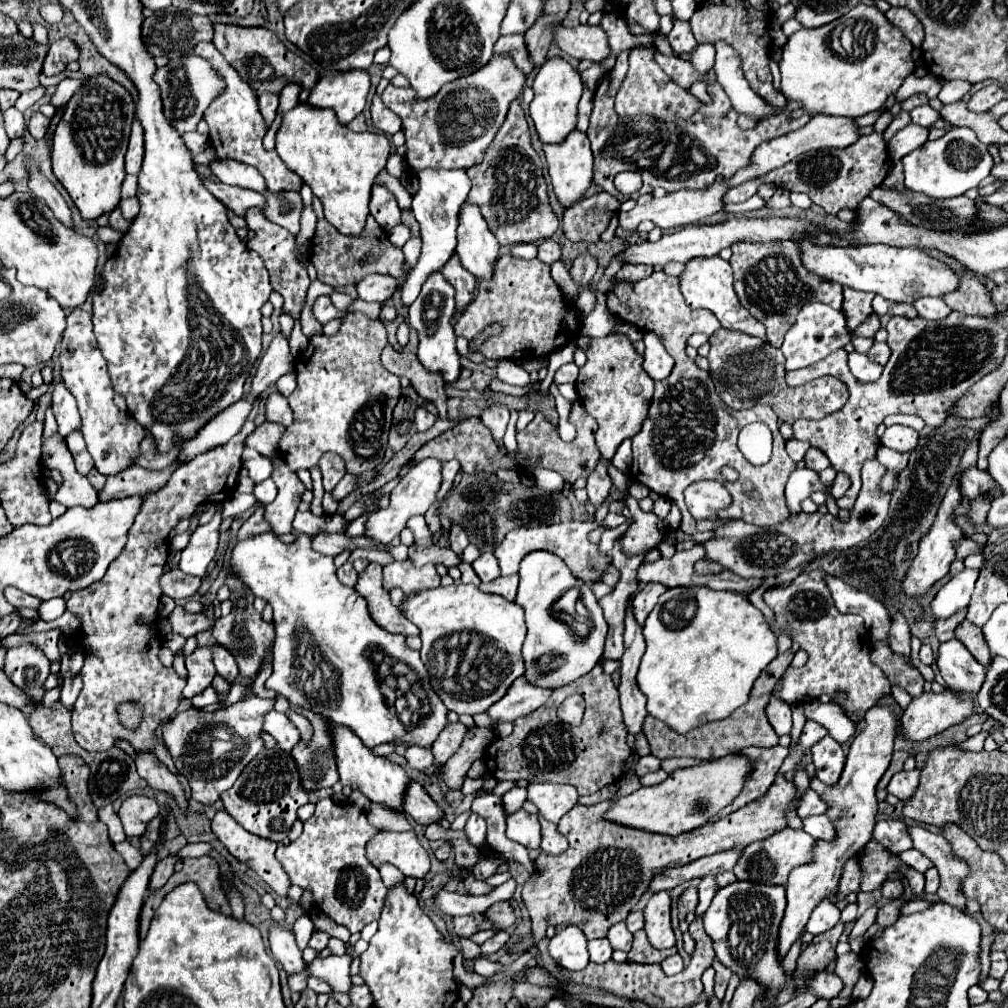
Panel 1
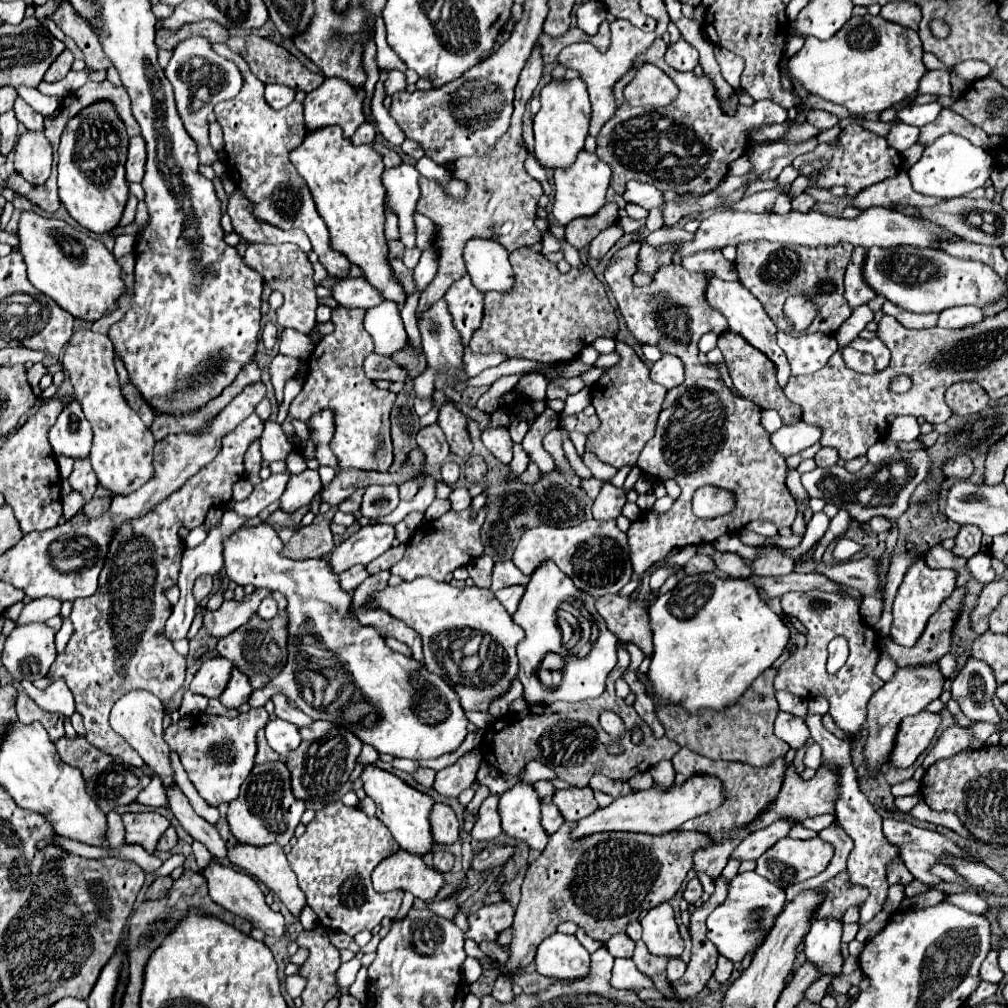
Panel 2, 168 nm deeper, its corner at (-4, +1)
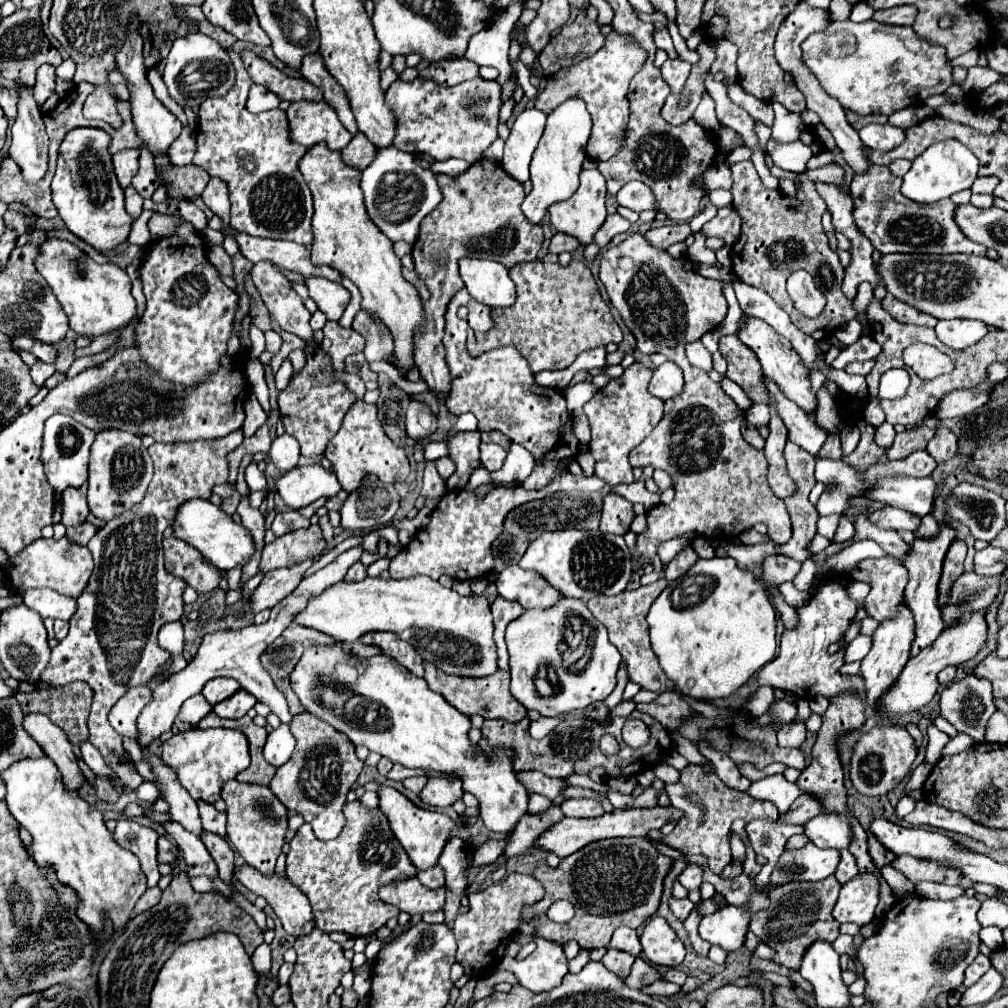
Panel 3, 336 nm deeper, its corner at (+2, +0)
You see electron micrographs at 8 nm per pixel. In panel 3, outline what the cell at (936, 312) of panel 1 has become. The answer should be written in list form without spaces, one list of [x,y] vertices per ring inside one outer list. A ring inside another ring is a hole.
[[[949,319],[949,321],[939,321],[937,327],[937,337],[951,349],[955,351],[963,351],[969,345],[975,345],[977,341],[981,341],[989,329],[985,323],[981,321],[973,321],[973,319]]]

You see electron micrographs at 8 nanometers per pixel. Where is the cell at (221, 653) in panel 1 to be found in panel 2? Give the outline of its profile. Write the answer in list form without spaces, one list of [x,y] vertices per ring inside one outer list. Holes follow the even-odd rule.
[[[233,668],[231,678],[229,678],[229,684],[227,684],[227,688],[223,690],[223,694],[219,696],[219,700],[221,700],[227,708],[239,708],[241,704],[247,702],[247,698],[249,698],[251,692],[253,692],[253,688],[251,688],[247,676],[245,676],[243,672],[239,672],[239,670]]]

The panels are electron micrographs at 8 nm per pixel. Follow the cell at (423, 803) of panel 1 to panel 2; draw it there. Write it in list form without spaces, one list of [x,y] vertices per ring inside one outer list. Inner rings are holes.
[[[433,804],[429,822],[431,822],[433,838],[437,842],[453,844],[459,838],[459,822],[455,818],[455,812],[447,804]]]

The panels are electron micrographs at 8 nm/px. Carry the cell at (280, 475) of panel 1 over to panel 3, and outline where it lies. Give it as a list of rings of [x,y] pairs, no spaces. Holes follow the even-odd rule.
[[[321,463],[301,465],[285,473],[283,477],[275,479],[277,493],[291,509],[307,507],[309,503],[321,497],[333,497],[341,491],[341,485],[333,471],[323,469]]]

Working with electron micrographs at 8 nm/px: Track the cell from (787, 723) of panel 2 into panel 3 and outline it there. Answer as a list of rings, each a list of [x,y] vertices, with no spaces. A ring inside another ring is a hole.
[[[787,723],[777,733],[779,747],[801,747],[801,743],[805,741],[805,733],[807,733],[807,729],[803,723]]]

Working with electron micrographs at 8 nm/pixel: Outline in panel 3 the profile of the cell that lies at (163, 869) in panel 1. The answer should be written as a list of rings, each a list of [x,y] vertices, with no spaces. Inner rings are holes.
[[[159,887],[147,889],[147,891],[141,895],[141,899],[137,901],[137,905],[135,905],[135,913],[143,913],[143,911],[155,907],[157,901],[159,901],[159,897],[161,897],[161,889],[159,889]]]

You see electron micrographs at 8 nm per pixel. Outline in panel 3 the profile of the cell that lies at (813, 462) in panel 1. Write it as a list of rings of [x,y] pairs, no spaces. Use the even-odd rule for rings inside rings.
[[[829,435],[827,437],[827,443],[825,443],[825,449],[821,449],[821,455],[831,457],[831,459],[841,459],[843,457],[839,435]]]

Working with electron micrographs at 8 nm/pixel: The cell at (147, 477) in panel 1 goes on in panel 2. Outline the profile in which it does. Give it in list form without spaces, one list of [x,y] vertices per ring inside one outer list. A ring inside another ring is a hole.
[[[91,498],[83,506],[83,512],[87,512],[87,516],[101,516],[109,508],[109,502],[111,502],[111,498]]]

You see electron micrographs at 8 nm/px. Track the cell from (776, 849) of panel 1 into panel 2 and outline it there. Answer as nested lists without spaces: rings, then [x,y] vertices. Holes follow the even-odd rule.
[[[785,836],[755,860],[757,862],[755,872],[759,872],[759,876],[767,878],[773,884],[777,884],[777,880],[779,880],[779,886],[787,888],[791,884],[797,884],[797,882],[803,882],[807,878],[821,874],[827,868],[831,856],[833,856],[833,846],[829,842],[823,842],[821,838],[795,840],[795,838]]]

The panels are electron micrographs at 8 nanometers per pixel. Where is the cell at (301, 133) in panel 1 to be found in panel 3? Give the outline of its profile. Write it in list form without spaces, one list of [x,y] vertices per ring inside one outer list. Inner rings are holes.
[[[315,145],[299,161],[299,169],[313,193],[313,247],[311,261],[315,265],[329,265],[347,279],[351,279],[363,301],[361,309],[379,319],[393,337],[393,353],[385,357],[397,371],[407,377],[415,367],[413,363],[413,337],[415,329],[425,323],[423,301],[417,289],[403,279],[401,259],[393,251],[393,241],[389,241],[375,225],[369,221],[363,205],[363,193],[359,187],[361,173],[341,161],[339,151],[331,151],[325,145]]]

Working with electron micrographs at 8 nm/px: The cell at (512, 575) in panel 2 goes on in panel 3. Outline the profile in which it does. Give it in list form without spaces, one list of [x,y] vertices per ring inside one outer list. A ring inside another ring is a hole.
[[[511,565],[501,571],[497,591],[503,599],[517,601],[523,609],[549,609],[563,595],[539,573],[521,569],[519,565]]]

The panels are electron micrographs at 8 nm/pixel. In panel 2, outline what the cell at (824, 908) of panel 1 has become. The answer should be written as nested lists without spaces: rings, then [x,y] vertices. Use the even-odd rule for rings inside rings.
[[[837,918],[813,920],[809,934],[805,936],[805,954],[809,962],[815,962],[825,974],[837,974],[843,966],[843,956],[839,956],[841,946],[841,926]]]

